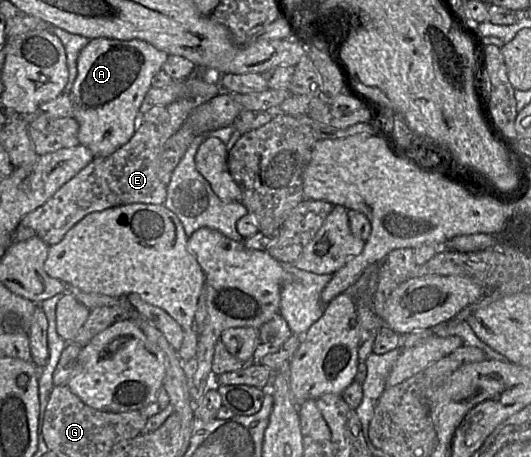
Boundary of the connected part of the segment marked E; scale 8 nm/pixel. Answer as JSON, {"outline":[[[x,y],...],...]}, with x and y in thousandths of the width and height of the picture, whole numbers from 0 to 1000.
{"outline":[[[337,217],[313,234],[316,269],[262,265],[252,295],[235,317],[203,344],[177,344],[81,449],[43,473],[36,492],[64,501],[72,519],[90,536],[102,536],[169,466],[250,444],[309,446],[315,429],[313,405],[298,383],[309,315],[377,228],[380,225],[356,217]]]}

